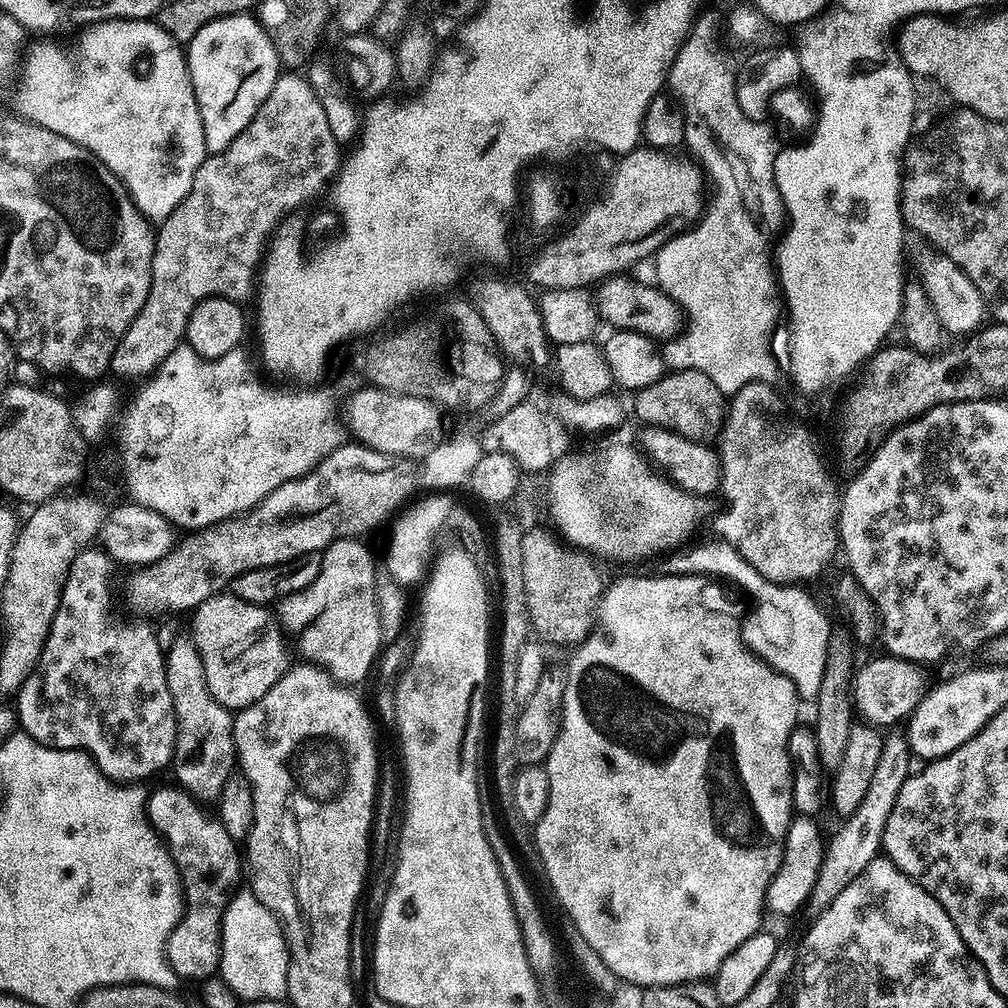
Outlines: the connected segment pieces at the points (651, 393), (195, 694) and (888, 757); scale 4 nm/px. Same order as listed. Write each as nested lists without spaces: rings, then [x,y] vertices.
[[[696,370],[669,371],[650,386],[639,389],[635,396],[636,416],[641,425],[664,428],[707,445],[711,445],[724,429],[726,395],[710,378]]]
[[[177,635],[176,641],[167,648],[164,669],[176,715],[175,759],[184,760],[175,765],[175,783],[197,802],[219,801],[222,786],[226,786],[238,764],[232,737],[233,713],[210,694],[204,677],[204,663],[187,635]]]
[[[889,735],[857,809],[843,817],[841,824],[844,825],[833,834],[832,840],[830,836],[827,841],[818,878],[808,895],[806,912],[809,912],[809,917],[815,918],[828,909],[830,902],[834,902],[834,898],[838,898],[838,894],[842,894],[842,890],[846,890],[846,886],[850,886],[850,882],[854,882],[854,878],[858,878],[858,874],[862,874],[862,870],[866,870],[866,866],[881,855],[886,818],[890,810],[894,810],[894,798],[898,798],[898,790],[902,790],[902,782],[910,774],[908,760],[910,749],[907,739],[903,735]]]

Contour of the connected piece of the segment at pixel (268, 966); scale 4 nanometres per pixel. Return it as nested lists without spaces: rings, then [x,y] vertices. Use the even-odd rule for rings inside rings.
[[[244,886],[226,906],[220,923],[219,979],[241,1001],[284,1000],[288,995],[288,944],[279,920]]]

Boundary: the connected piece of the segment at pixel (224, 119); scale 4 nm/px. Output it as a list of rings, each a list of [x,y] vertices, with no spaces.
[[[252,14],[223,16],[220,20],[215,20],[206,26],[202,26],[202,30],[198,30],[198,34],[194,34],[194,38],[187,41],[186,55],[188,57],[188,73],[192,79],[192,85],[194,86],[198,110],[202,114],[202,130],[204,131],[204,137],[206,138],[208,152],[221,152],[222,150],[226,150],[226,146],[230,146],[230,142],[234,142],[234,138],[238,138],[238,134],[242,134],[242,130],[246,130],[246,126],[250,126],[254,114],[258,114],[258,106],[262,106],[262,102],[266,102],[266,94],[270,94],[274,82],[282,75],[280,56],[274,50],[274,46],[270,42],[268,35],[264,33],[264,27],[261,26],[259,19]]]

